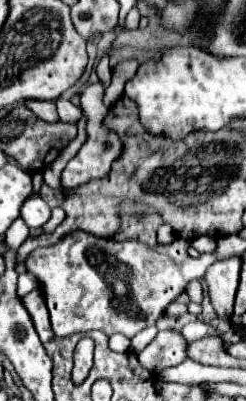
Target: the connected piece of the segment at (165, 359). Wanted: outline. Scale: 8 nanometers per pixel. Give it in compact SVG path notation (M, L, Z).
M159 331L137 357L145 369L159 373L165 367L179 365L185 359L185 339L177 331Z

